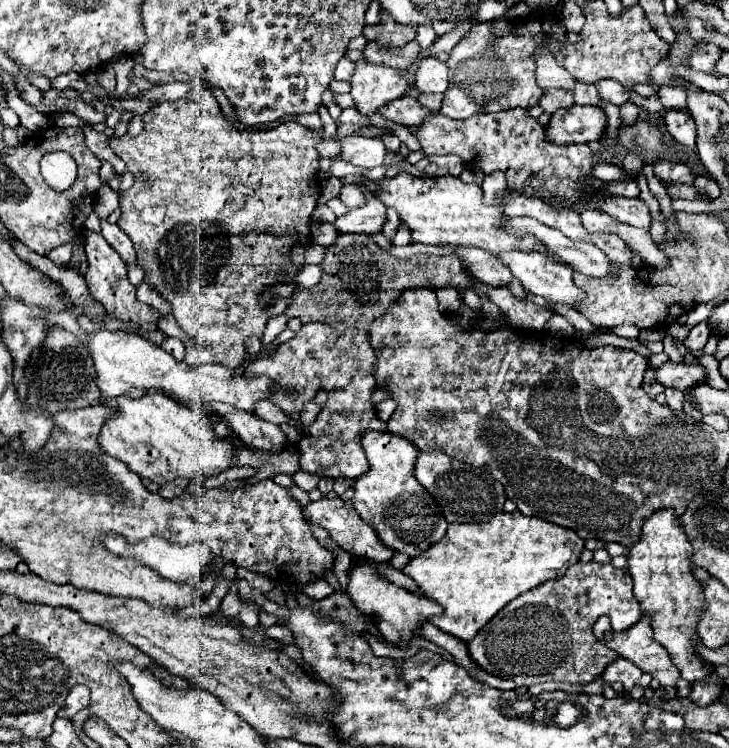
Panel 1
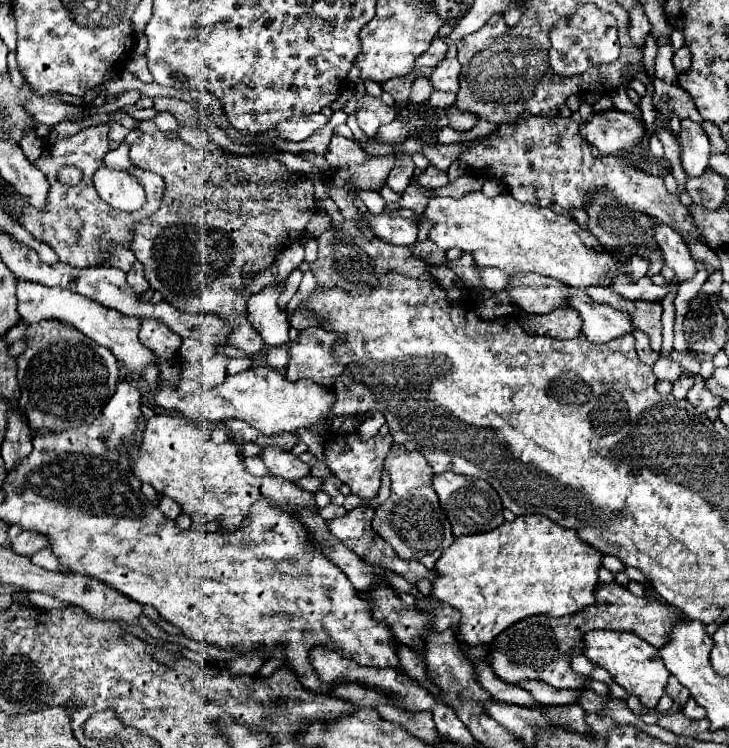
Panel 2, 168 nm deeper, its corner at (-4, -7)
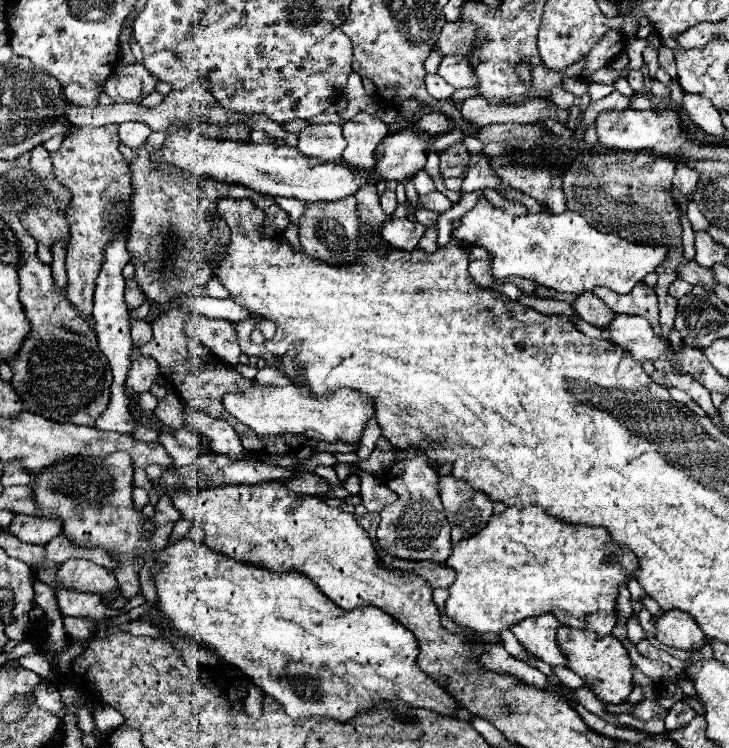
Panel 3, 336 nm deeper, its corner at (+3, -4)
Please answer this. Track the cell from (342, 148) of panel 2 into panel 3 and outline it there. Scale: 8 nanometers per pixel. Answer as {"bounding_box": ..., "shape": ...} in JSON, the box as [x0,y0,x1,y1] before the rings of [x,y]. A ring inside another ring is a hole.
{"bounding_box":[297,124,345,164],"shape":[[[339,124],[307,126],[297,132],[297,150],[309,158],[309,164],[327,164],[339,162],[341,152],[345,150],[345,136]]]}

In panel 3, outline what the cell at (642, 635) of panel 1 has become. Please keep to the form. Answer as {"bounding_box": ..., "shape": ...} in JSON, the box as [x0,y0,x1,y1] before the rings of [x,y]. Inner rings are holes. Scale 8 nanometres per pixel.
{"bounding_box":[557,626,633,704],"shape":[[[559,626],[557,628],[557,644],[567,658],[567,668],[579,674],[585,680],[585,686],[591,688],[599,700],[605,704],[621,704],[633,690],[631,682],[631,658],[625,650],[625,646],[613,638],[613,636],[603,636],[599,638],[595,632],[589,630],[573,630],[569,626]]]}

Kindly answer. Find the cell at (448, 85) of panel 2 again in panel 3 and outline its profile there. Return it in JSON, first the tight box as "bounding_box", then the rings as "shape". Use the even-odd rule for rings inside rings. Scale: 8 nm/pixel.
{"bounding_box":[439,56,479,88],"shape":[[[445,56],[439,64],[439,76],[453,88],[477,88],[479,80],[473,74],[467,56]]]}

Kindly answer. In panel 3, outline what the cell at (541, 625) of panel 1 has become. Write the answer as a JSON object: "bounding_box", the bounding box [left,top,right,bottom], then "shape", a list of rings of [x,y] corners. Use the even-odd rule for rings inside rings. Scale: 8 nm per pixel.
{"bounding_box":[657,612,709,650],"shape":[[[663,612],[661,618],[657,618],[657,636],[661,644],[677,650],[699,650],[709,640],[701,632],[701,628],[695,624],[695,620],[687,612]]]}

